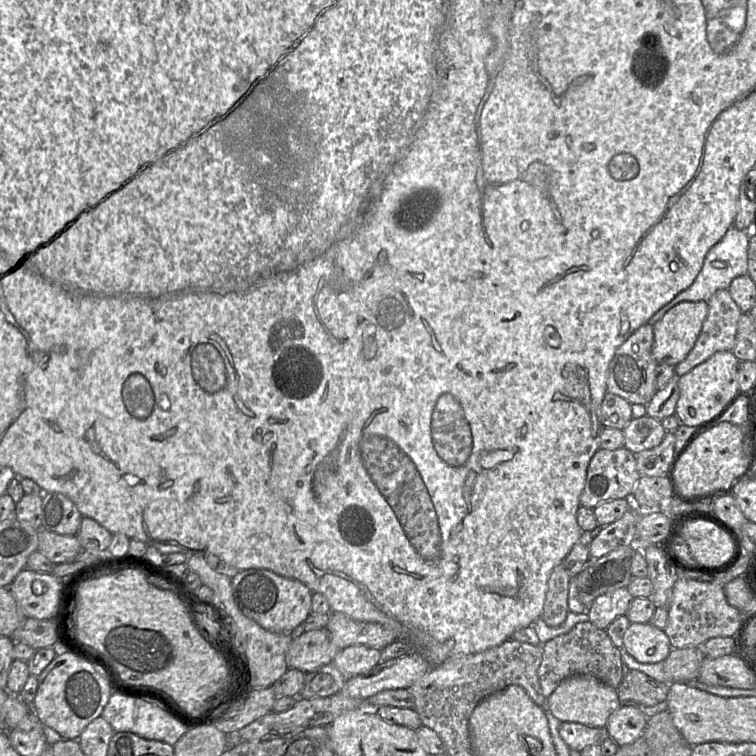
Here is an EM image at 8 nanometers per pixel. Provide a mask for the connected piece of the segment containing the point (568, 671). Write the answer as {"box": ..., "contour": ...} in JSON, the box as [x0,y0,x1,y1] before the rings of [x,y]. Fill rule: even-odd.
{"box":[538,620,622,699],"contour":[[[589,620],[576,624],[568,633],[557,636],[543,645],[541,664],[538,668],[539,684],[548,699],[560,682],[573,675],[590,675],[617,689],[621,684],[622,659],[606,630],[597,628]]]}

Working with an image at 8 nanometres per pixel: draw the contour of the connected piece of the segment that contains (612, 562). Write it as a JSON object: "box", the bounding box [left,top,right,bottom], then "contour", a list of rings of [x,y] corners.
{"box":[576,547,636,610],"contour":[[[620,547],[597,559],[590,556],[576,576],[579,598],[587,610],[598,596],[630,583],[633,578],[631,559],[636,547]]]}

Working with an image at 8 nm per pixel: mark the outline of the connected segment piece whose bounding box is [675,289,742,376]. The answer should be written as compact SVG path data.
M728 289L717 290L709 298L708 314L701 332L687 357L675 366L675 375L683 376L718 351L732 351L735 345L740 308Z

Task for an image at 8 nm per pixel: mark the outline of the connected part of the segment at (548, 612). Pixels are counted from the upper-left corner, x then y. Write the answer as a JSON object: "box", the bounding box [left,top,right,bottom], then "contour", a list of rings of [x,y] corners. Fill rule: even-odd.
{"box":[541,563,570,627],"contour":[[[563,563],[554,567],[547,584],[541,618],[550,627],[561,625],[569,612],[568,592],[570,576]]]}

